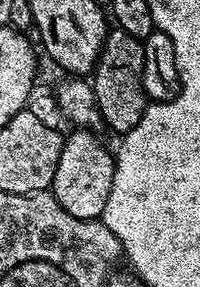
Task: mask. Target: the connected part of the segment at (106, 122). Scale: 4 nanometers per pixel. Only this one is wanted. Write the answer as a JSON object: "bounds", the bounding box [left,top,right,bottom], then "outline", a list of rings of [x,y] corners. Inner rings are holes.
{"bounds":[90,29,150,137],"outline":[[[112,29],[104,39],[100,55],[96,59],[96,66],[90,75],[92,92],[100,110],[103,126],[117,131],[117,136],[120,137],[130,129],[134,129],[134,125],[138,125],[138,121],[142,121],[142,113],[150,102],[144,91],[143,60],[143,42],[130,37],[128,33]]]}

